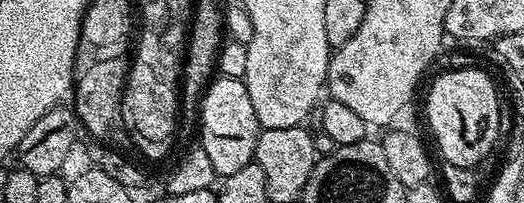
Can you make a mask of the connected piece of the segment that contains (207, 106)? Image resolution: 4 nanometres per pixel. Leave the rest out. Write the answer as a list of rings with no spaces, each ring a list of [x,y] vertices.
[[[223,75],[211,80],[200,102],[200,133],[201,129],[200,146],[206,151],[219,178],[225,179],[255,160],[262,128],[256,119],[256,110],[252,108],[252,99],[248,97],[245,80]]]

